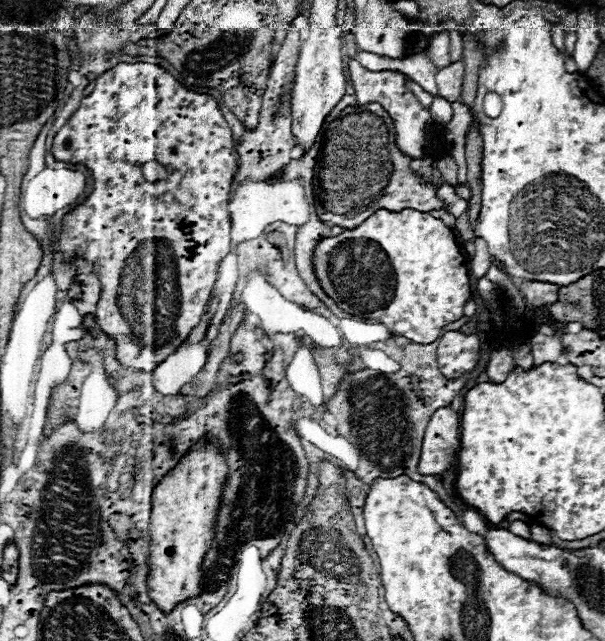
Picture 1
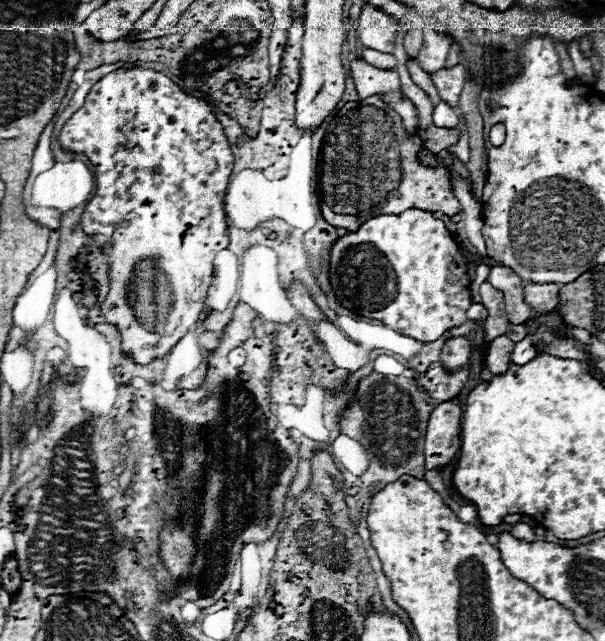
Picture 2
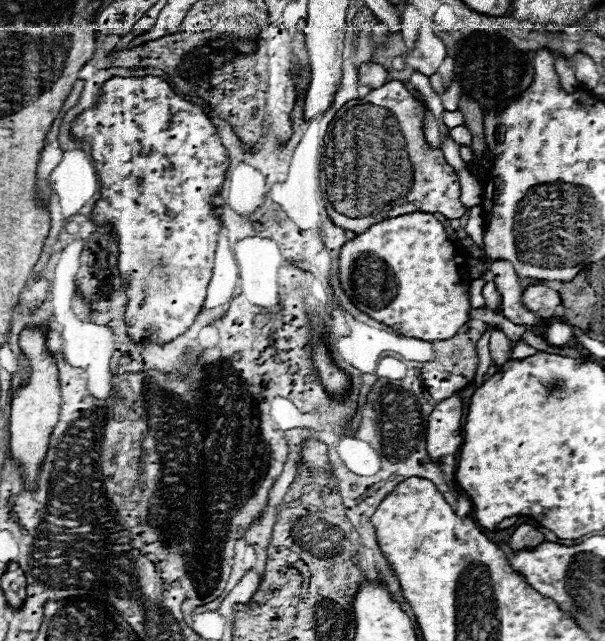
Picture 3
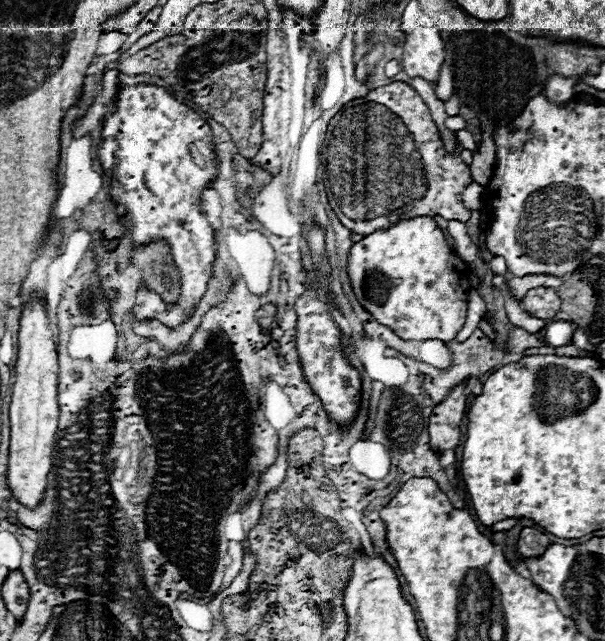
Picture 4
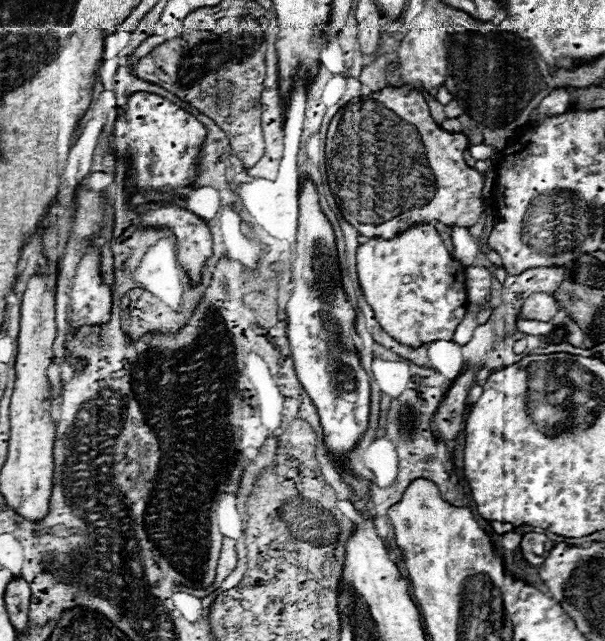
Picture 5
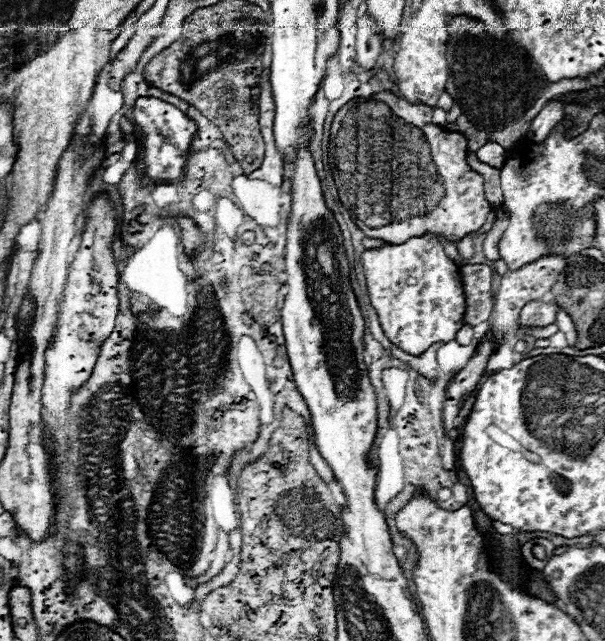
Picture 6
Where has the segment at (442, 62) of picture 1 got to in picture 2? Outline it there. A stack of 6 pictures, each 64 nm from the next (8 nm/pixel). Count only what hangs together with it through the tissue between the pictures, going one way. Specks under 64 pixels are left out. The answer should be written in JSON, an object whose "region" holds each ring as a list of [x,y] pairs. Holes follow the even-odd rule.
{"region":[[[434,30],[424,32],[424,46],[416,58],[428,72],[436,72],[444,68],[448,58],[448,36],[438,34]]]}

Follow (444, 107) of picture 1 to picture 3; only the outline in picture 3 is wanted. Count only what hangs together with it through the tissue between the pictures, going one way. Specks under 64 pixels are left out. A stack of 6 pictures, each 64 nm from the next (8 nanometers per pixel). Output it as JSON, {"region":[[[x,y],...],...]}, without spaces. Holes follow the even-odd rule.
{"region":[[[444,110],[442,112],[442,122],[444,122],[444,126],[448,126],[448,128],[454,128],[454,126],[462,126],[462,122],[464,122],[464,118],[462,118],[462,112],[450,112],[450,110]]]}

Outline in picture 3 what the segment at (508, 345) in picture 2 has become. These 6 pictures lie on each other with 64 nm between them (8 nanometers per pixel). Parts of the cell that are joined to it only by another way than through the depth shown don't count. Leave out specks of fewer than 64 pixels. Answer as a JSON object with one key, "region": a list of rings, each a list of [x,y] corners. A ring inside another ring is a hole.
{"region":[[[494,330],[490,336],[490,356],[492,356],[492,366],[502,368],[508,362],[510,354],[510,340],[502,330]]]}

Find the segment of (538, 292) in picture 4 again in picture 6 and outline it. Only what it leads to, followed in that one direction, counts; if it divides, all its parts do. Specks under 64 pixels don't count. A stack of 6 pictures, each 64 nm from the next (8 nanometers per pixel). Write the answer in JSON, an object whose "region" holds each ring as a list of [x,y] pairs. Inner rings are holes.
{"region":[[[530,300],[520,314],[518,324],[520,326],[548,326],[556,320],[558,306],[550,302],[540,302],[540,300]]]}

